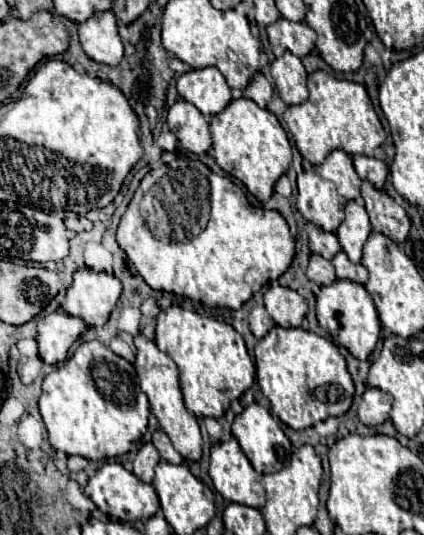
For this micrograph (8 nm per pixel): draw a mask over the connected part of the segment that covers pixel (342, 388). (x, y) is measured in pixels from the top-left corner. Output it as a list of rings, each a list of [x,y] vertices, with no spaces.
[[[274,326],[254,348],[256,358],[256,378],[262,394],[270,400],[272,412],[290,428],[302,430],[328,416],[342,416],[352,404],[354,398],[354,382],[346,368],[346,360],[340,354],[338,346],[314,332],[302,328],[280,328]]]

